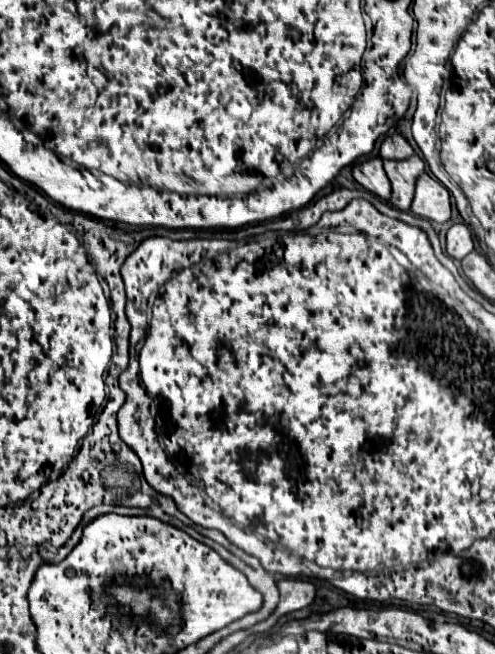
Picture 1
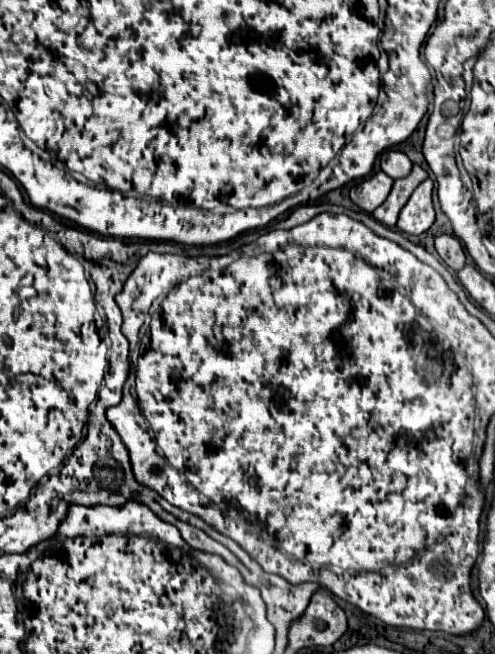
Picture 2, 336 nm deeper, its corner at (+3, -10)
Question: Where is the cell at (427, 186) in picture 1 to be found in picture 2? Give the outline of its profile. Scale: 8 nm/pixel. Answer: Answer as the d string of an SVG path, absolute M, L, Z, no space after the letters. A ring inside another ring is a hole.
M428 178L424 180L410 196L406 206L398 218L398 230L410 236L418 236L426 232L434 224L434 204L432 204L432 188L434 182Z

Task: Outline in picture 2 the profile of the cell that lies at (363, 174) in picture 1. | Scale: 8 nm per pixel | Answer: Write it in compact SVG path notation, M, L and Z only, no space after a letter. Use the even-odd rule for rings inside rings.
M376 172L370 178L364 178L362 182L358 182L352 190L350 190L350 200L362 208L364 212L372 212L374 208L378 208L386 196L390 194L392 188L392 178L386 176L384 172Z

